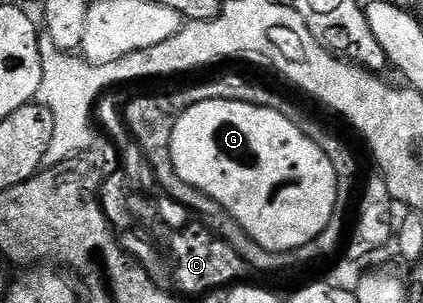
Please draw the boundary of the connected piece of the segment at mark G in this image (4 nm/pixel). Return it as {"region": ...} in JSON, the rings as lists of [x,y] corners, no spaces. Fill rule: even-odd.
{"region":[[[219,99],[218,101],[202,101],[198,105],[186,109],[186,113],[182,113],[182,117],[178,117],[174,125],[172,160],[178,177],[182,181],[186,181],[186,185],[194,185],[194,189],[198,189],[202,193],[206,193],[206,197],[218,201],[218,205],[222,205],[222,209],[226,209],[226,213],[230,213],[230,217],[234,217],[234,221],[238,221],[238,225],[242,225],[242,229],[246,229],[246,233],[250,233],[250,237],[254,241],[258,241],[258,245],[262,245],[262,249],[281,253],[297,251],[302,245],[314,241],[314,237],[318,237],[318,233],[322,233],[322,229],[326,229],[326,225],[330,225],[330,217],[334,213],[336,204],[334,165],[330,165],[330,157],[326,157],[326,153],[322,153],[322,149],[318,149],[318,145],[314,145],[314,141],[310,141],[310,137],[306,137],[306,133],[302,133],[302,129],[298,129],[298,125],[294,125],[290,119],[284,116],[283,110],[277,109],[275,106],[259,107],[242,101]]]}

